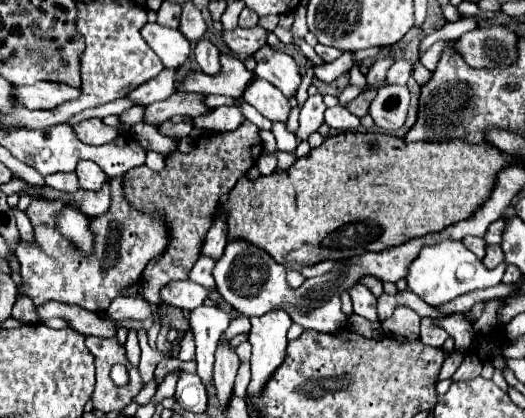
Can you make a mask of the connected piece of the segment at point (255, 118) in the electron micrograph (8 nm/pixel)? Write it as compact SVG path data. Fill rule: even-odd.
M242 98L236 100L236 108L238 108L238 110L240 110L252 124L256 124L260 130L270 130L270 128L272 128L272 122L266 120L256 108L252 108L252 106L250 106L248 102L244 102Z

